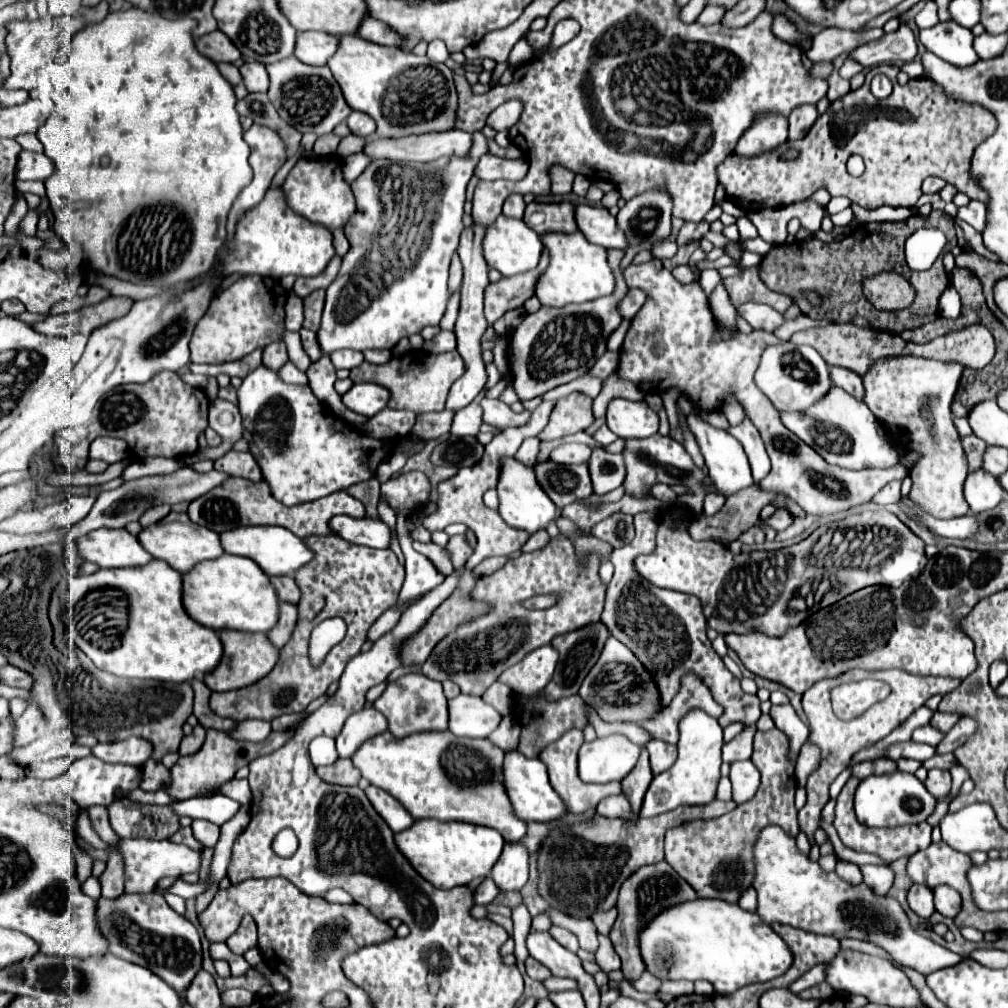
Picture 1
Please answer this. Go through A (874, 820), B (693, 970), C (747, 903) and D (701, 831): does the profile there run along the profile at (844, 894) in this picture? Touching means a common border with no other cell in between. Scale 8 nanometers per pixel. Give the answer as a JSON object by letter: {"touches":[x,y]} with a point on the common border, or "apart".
{"A":"apart","B":{"touches":[761,921]},"C":{"touches":[756,897]},"D":{"touches":[755,839]}}

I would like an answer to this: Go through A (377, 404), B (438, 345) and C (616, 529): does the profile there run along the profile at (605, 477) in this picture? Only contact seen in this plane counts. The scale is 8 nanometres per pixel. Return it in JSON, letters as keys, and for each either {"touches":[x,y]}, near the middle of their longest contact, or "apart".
{"A":"apart","B":"apart","C":"apart"}

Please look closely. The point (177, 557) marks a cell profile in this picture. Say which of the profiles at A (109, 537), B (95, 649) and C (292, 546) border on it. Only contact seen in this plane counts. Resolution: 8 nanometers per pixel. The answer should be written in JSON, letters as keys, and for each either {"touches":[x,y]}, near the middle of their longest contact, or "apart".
{"A":{"touches":[144,547]},"B":{"touches":[169,565]},"C":{"touches":[221,544]}}

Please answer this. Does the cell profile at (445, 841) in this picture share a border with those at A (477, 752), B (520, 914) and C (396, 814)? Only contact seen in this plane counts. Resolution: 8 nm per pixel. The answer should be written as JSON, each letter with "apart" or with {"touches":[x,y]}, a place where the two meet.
{"A":{"touches":[466,822]},"B":"apart","C":{"touches":[405,828]}}

